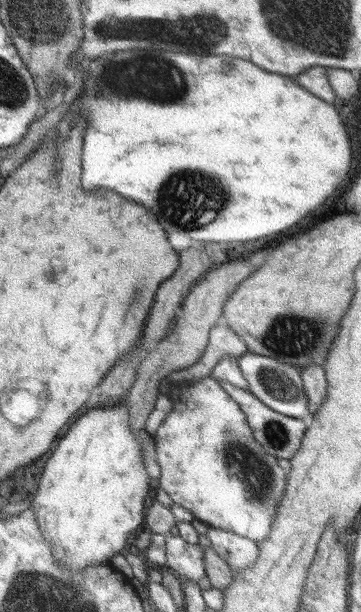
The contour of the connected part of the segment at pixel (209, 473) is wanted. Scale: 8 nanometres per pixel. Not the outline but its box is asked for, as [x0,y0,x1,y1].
[153,378,288,543]

